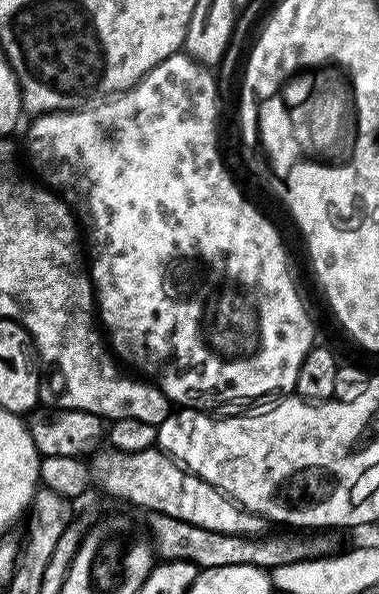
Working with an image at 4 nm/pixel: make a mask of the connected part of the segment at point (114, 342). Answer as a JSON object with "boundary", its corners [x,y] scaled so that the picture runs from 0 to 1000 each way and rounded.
{"boundary":[[[485,89],[441,96],[441,103],[409,109],[409,116],[398,116],[398,123],[380,126],[343,153],[327,153],[319,160],[301,160],[222,187],[140,187],[129,194],[95,195],[84,202],[87,209],[79,210],[77,222],[66,227],[66,254],[77,259],[77,268],[87,273],[90,285],[98,286],[100,296],[95,295],[95,300],[116,313],[148,322],[182,343],[185,355],[203,364],[211,387],[219,391],[222,407],[230,411],[230,455],[245,480],[251,524],[261,532],[264,549],[282,566],[282,577],[293,586],[296,596],[322,613],[343,611],[354,618],[348,623],[369,628],[385,640],[409,641],[412,650],[422,652],[425,660],[446,670],[449,680],[464,682],[478,689],[570,695],[575,700],[591,702],[628,695],[657,695],[691,682],[718,682],[734,672],[770,667],[784,657],[789,614],[799,614],[799,601],[810,601],[810,594],[831,582],[831,571],[826,571],[826,537],[815,532],[815,524],[805,519],[805,510],[794,505],[794,497],[784,492],[781,480],[773,478],[773,463],[763,458],[760,439],[752,438],[752,409],[741,404],[741,396],[731,391],[728,379],[662,337],[646,335],[644,325],[625,316],[625,308],[615,303],[612,291],[594,283],[594,274],[583,269],[583,254],[573,249],[573,140],[562,135],[562,125],[565,121],[554,114],[530,111],[528,106],[501,99]]]}

